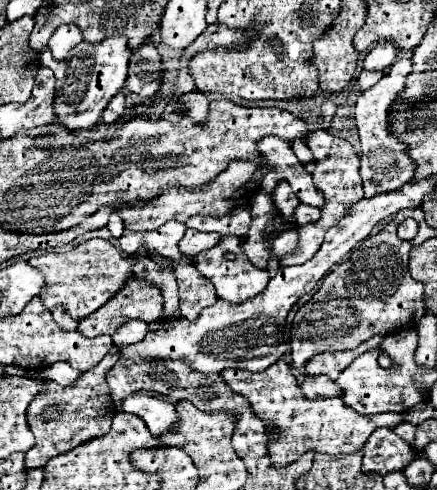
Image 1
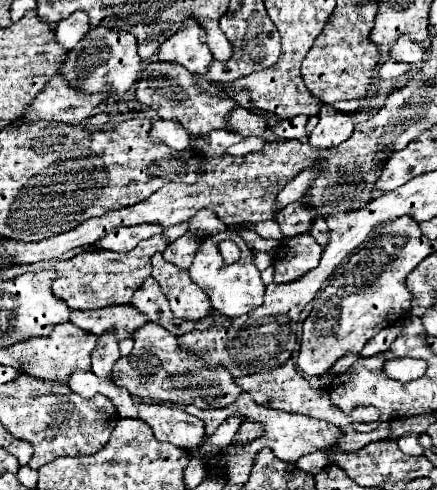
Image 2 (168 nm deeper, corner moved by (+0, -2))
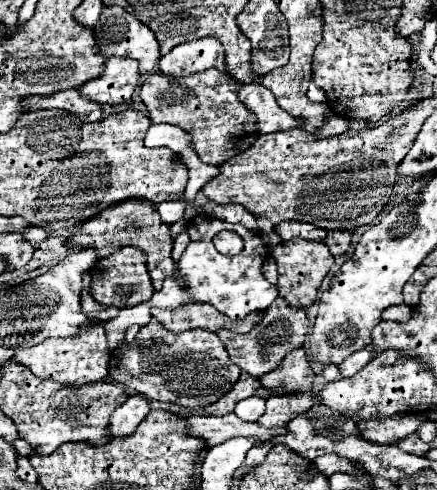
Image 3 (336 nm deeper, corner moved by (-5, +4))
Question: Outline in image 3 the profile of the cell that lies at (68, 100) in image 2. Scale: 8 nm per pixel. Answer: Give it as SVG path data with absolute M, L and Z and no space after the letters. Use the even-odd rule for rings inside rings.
M108 58L106 72L80 86L80 94L88 96L98 104L124 104L134 94L140 82L138 62L132 58Z

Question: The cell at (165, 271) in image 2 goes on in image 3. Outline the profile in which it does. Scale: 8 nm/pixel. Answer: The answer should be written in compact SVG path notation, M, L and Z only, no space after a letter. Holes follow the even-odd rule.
M126 198L126 202L118 202L118 206L110 206L98 216L82 222L78 228L68 230L70 240L80 248L94 248L98 254L98 260L108 258L116 250L124 246L134 246L146 254L146 266L152 278L152 284L156 290L162 288L162 280L166 276L172 276L176 270L176 264L170 258L172 250L172 234L170 226L164 226L164 222L158 218L158 210L150 202L142 202L142 198Z

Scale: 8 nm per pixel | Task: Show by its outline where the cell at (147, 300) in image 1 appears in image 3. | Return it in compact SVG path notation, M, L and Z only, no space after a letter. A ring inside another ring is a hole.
M84 272L83 287L86 287L82 290L82 310L84 310L84 314L90 316L90 318L94 318L94 320L98 320L98 322L106 322L110 318L116 318L118 316L118 308L114 308L114 306L102 306L102 304L94 302L94 298L90 294L90 283L90 272Z

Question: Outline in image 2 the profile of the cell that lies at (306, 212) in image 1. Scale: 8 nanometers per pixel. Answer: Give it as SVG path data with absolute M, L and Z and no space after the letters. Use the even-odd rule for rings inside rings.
M317 216L315 220L313 220L313 224L311 224L311 230L309 230L309 234L319 242L319 244L327 244L327 224L325 224L325 220L321 218L321 216Z

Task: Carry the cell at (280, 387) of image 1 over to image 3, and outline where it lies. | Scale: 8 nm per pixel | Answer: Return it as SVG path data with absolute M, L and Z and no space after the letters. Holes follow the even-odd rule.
M296 348L286 354L280 370L274 370L260 378L260 384L270 390L284 392L310 392L314 386L314 370L306 358L304 348Z

